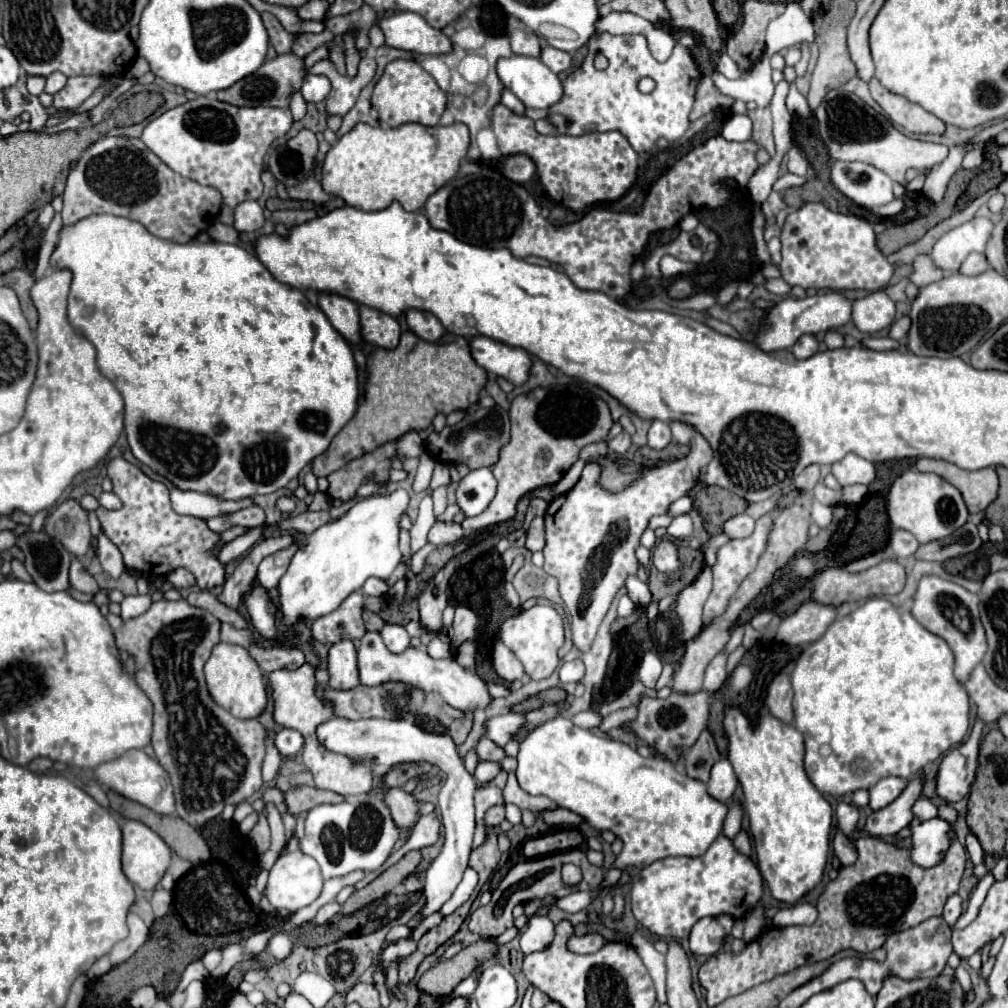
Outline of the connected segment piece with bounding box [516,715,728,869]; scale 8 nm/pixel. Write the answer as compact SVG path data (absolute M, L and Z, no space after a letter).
M558 715L556 719L550 719L538 727L534 727L524 739L520 739L520 749L518 749L518 755L516 755L516 761L518 761L518 767L516 767L516 779L518 779L518 785L520 789L524 789L526 793L530 795L546 795L550 797L552 801L556 801L560 807L580 815L590 827L594 829L610 829L616 837L620 837L624 841L624 849L622 853L616 857L616 861L612 863L616 869L626 869L630 865L634 867L646 867L658 859L664 859L664 857L672 857L672 855L684 855L684 857L700 857L708 851L708 847L714 843L714 839L720 835L722 827L724 827L724 819L726 819L726 813L728 813L728 805L722 803L722 801L716 801L706 785L702 781L696 781L688 775L684 775L674 763L670 763L668 759L662 759L662 757L640 757L636 753L636 749L620 743L620 741L614 741L614 739L606 739L606 737L598 737L594 733L590 733L588 729L582 729L578 725L574 725L568 717L562 717Z

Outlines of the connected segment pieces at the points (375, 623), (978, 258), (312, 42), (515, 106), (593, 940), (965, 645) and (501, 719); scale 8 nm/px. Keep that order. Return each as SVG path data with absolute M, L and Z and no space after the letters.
M364 611L364 623L366 623L368 631L380 631L384 627L384 621L372 611Z
M970 253L970 255L966 257L966 261L960 265L960 273L972 277L972 275L984 273L988 267L990 267L990 265L988 265L988 261L986 261L986 257L984 257L982 253Z
M324 29L324 31L318 33L318 35L304 33L304 35L300 35L300 37L296 39L292 51L294 51L298 57L306 57L306 55L312 53L316 47L320 47L320 45L332 41L332 39L334 39L334 35L332 35L332 31L328 31L328 29Z
M502 89L502 93L500 93L500 103L502 105L506 105L508 109L512 109L514 113L524 113L524 105L522 105L522 101L512 93L512 91L508 91L508 89Z
M588 933L584 937L578 937L578 935L572 935L568 939L568 949L572 953L596 953L602 945L604 945L604 937L598 935L598 933Z
M936 575L922 577L918 591L914 595L914 605L912 605L912 615L916 617L918 623L922 623L930 633L942 637L950 649L954 651L956 657L956 669L954 675L960 683L964 683L972 669L982 661L986 653L986 637L984 637L984 627L980 625L980 615L978 615L978 595L966 591L964 587L940 579Z
M520 713L496 715L484 723L484 735L488 739L492 739L498 747L504 747L522 723L524 723L524 715L520 715Z

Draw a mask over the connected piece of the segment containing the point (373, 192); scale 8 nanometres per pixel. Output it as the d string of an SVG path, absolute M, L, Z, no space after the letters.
M356 123L354 129L340 137L326 153L322 165L322 189L342 197L346 205L362 211L380 211L392 201L398 201L406 211L420 211L426 199L458 173L468 145L468 127L462 123L448 127L406 123L394 129Z

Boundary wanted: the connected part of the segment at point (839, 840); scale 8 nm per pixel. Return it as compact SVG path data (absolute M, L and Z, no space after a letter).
M836 829L832 845L834 845L834 853L836 853L836 857L840 859L842 865L852 865L856 861L856 857L858 857L856 847L852 845L852 841L840 829Z

